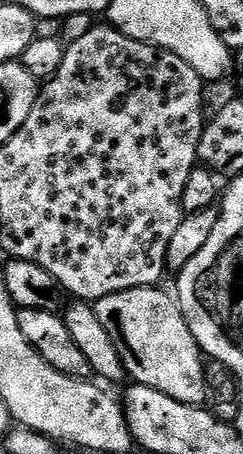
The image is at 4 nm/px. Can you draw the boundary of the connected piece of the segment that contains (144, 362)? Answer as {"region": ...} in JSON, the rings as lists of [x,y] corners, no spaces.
{"region":[[[162,288],[130,289],[117,295],[109,295],[105,299],[94,302],[97,319],[105,323],[105,331],[117,343],[117,351],[127,369],[127,377],[136,385],[153,387],[161,391],[161,395],[169,395],[169,399],[177,399],[177,403],[186,405],[206,406],[208,386],[208,366],[203,366],[205,354],[199,344],[193,339],[189,327],[179,309],[179,302],[174,296],[162,293]]]}

